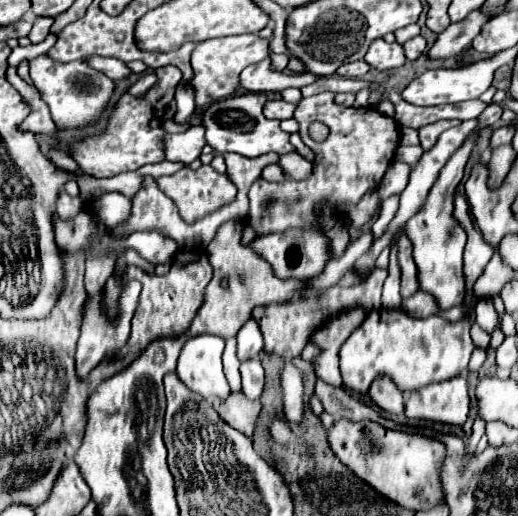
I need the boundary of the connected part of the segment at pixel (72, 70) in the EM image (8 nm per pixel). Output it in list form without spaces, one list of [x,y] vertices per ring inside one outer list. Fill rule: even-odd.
[[[41,55],[29,65],[31,79],[39,89],[43,101],[51,109],[51,117],[59,129],[81,129],[99,121],[101,113],[107,111],[107,105],[115,91],[115,81],[111,81],[101,71],[89,67],[85,61],[59,63]]]

